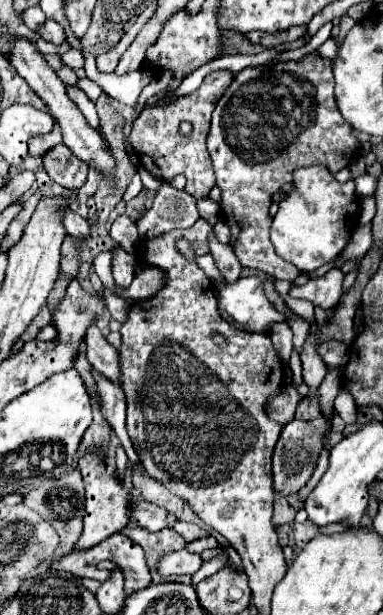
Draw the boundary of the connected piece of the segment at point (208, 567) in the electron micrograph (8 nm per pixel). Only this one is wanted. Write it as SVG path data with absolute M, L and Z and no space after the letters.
M226 549L216 558L204 562L201 568L192 576L192 585L195 587L197 583L203 579L215 574L219 569L223 568L227 563L228 555Z

